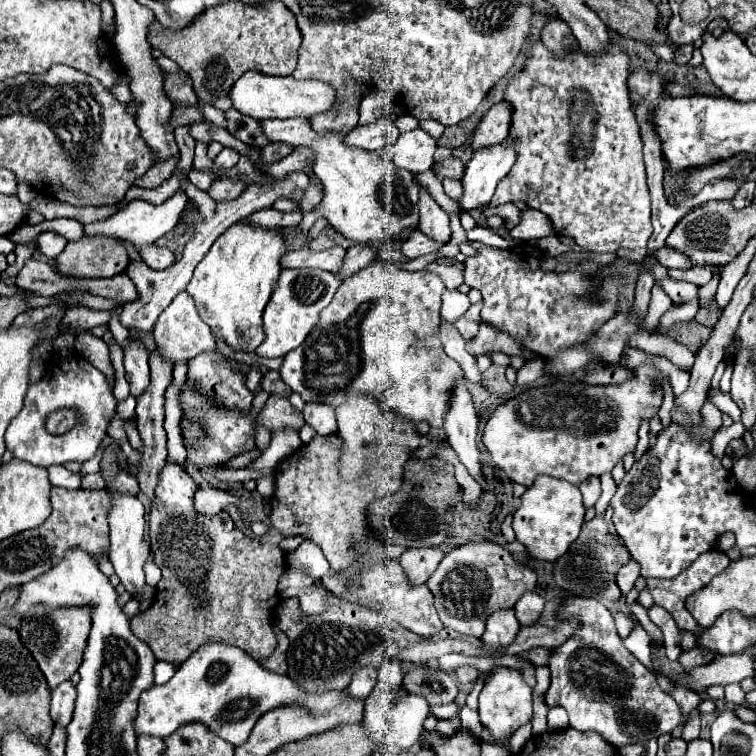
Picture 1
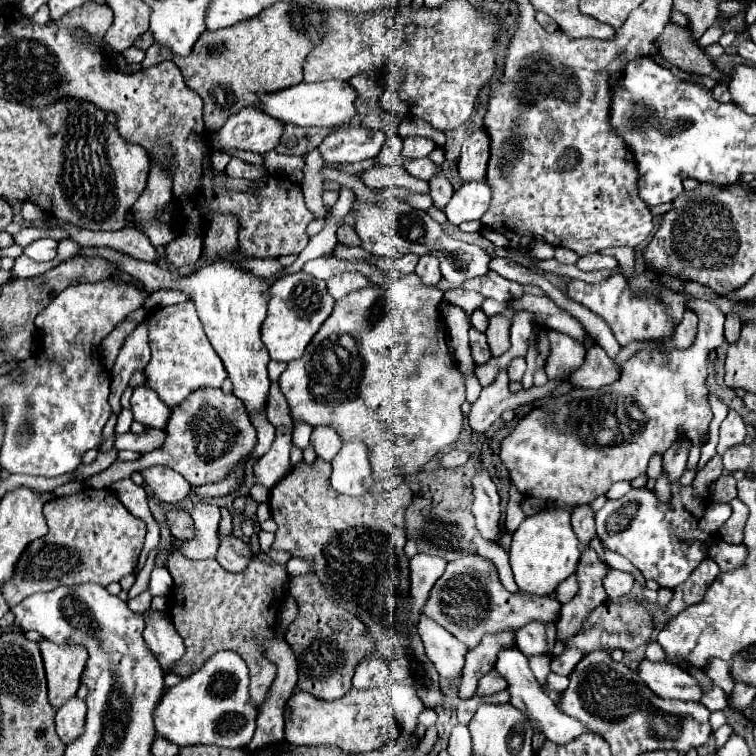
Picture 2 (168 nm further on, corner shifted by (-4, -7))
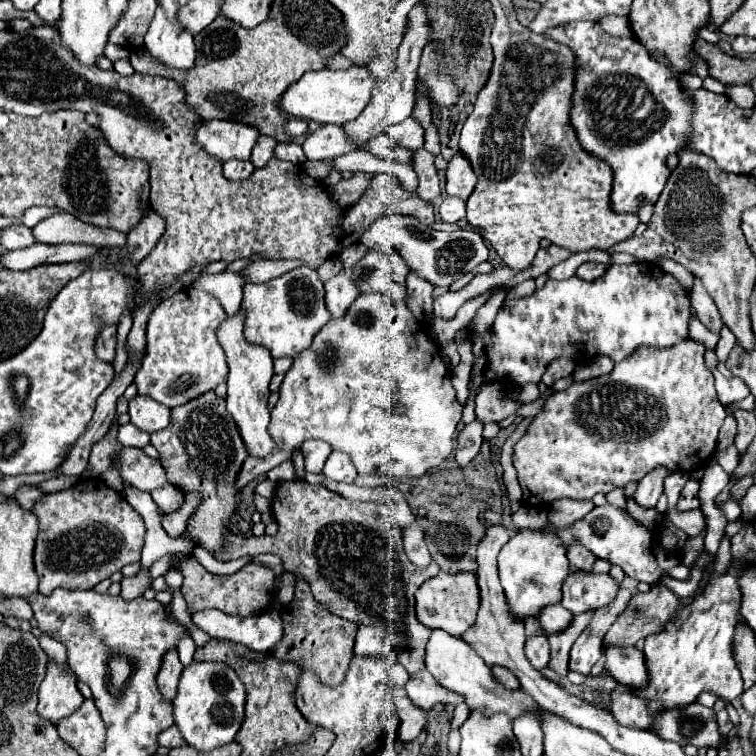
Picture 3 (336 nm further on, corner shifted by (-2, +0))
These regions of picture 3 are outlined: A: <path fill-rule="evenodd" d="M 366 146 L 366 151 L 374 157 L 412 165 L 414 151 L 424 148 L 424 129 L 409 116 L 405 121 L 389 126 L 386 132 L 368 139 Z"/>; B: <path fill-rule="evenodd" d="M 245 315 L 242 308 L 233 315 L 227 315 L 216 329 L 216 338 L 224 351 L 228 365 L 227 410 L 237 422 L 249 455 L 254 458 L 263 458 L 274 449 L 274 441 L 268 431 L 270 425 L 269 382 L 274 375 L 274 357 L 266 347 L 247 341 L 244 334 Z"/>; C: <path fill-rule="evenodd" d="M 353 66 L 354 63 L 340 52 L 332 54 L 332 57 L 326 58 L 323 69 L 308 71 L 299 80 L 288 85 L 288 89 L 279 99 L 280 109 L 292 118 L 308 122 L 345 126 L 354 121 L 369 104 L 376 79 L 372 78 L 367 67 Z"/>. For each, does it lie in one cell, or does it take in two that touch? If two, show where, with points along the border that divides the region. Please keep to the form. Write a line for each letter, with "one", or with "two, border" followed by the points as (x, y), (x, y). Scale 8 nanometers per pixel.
A: two, border (386, 131), (387, 135), (394, 142), (413, 151)
B: one
C: two, border (352, 67), (343, 69), (324, 68)

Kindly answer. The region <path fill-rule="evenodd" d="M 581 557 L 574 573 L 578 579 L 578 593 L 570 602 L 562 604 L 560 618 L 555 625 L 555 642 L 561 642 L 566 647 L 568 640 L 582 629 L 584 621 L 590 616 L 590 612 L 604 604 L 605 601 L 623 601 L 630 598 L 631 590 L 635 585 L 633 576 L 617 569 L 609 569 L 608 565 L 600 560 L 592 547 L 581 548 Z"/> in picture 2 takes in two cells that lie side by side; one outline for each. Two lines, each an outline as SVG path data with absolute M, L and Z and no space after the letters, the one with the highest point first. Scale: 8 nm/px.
M592 547L581 548L581 557L574 573L578 579L578 593L570 602L562 604L560 618L555 625L555 642L566 647L568 640L582 629L590 612L608 601L602 580L608 571L608 565L600 560Z
M608 569L606 576L602 580L603 589L605 589L608 601L629 599L629 594L631 594L635 583L631 574L617 569Z

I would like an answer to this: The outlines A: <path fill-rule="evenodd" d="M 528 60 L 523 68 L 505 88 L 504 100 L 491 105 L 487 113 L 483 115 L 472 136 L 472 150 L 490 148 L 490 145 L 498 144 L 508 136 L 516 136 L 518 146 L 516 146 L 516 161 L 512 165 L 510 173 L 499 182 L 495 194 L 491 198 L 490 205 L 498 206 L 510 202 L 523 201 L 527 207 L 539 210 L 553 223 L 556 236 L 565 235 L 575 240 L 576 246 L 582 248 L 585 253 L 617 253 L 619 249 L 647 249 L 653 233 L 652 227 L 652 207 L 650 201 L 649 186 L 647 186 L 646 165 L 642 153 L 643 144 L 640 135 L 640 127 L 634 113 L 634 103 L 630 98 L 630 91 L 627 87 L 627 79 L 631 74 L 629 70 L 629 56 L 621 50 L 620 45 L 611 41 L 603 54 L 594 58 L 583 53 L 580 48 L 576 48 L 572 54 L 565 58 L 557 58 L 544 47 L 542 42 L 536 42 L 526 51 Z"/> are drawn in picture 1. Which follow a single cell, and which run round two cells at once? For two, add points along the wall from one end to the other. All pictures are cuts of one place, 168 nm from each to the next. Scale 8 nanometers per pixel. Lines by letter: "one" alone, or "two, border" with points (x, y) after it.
A: two, border (504, 100), (512, 108), (510, 135)

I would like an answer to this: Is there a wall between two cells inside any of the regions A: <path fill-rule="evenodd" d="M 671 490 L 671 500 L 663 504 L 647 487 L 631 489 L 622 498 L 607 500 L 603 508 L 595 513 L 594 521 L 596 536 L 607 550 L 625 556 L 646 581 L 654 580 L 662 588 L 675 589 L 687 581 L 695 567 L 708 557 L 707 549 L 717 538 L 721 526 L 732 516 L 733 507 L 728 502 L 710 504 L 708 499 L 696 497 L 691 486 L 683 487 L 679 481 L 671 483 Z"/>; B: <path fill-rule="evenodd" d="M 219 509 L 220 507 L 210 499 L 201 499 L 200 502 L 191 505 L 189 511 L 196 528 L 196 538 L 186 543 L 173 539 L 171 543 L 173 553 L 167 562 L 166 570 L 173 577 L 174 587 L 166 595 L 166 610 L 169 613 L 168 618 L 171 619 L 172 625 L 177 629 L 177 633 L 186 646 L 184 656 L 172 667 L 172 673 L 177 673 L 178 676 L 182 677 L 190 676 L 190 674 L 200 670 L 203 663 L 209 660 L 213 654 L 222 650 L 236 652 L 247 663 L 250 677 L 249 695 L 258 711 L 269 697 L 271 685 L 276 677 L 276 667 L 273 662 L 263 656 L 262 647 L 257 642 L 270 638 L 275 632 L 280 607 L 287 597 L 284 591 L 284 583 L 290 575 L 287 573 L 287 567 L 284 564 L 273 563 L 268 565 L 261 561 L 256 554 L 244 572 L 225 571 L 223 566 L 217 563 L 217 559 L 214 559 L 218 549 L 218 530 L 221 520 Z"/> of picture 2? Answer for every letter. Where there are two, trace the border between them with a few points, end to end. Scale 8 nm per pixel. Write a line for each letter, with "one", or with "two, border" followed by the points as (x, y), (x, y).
A: one
B: two, border (184, 543), (180, 547), (180, 551), (186, 557), (190, 559), (213, 559)

